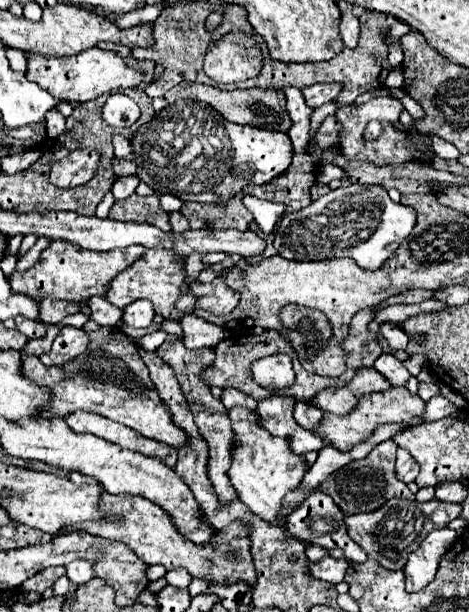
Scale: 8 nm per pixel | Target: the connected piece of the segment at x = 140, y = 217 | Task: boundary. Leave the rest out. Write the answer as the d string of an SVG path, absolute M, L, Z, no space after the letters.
M129 195L127 199L115 201L109 213L111 219L117 221L135 221L135 223L151 223L163 231L171 231L169 225L169 215L163 211L159 203L159 195L149 195L149 197L139 197L139 195Z

